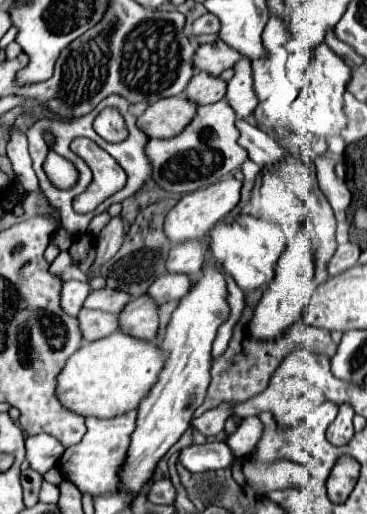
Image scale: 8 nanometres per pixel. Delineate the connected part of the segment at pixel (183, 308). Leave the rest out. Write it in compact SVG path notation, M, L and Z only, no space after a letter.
M215 260L213 264L203 266L201 278L195 282L191 292L181 298L179 306L171 314L171 320L165 330L163 348L167 354L165 368L159 374L157 384L151 388L151 394L139 404L137 428L131 436L127 466L121 470L121 482L127 492L137 492L151 476L159 458L181 438L181 434L191 426L191 418L197 406L201 406L211 370L211 346L217 336L219 326L229 318L227 304L227 280L223 266Z

